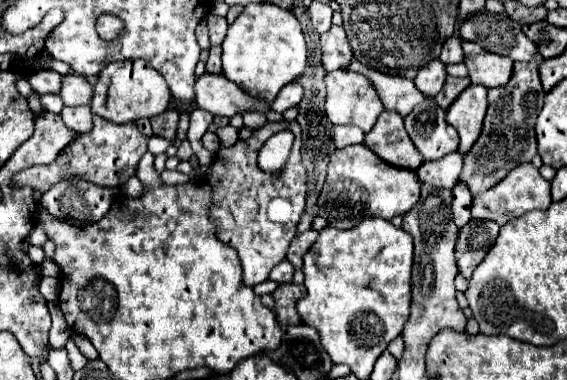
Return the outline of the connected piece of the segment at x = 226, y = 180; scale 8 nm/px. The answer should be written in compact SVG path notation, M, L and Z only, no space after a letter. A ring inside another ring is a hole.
M296 120L268 122L262 128L258 128L248 140L238 140L228 148L220 148L212 162L212 174L208 176L208 184L214 188L210 218L220 228L218 238L238 252L244 268L244 284L256 286L264 282L270 270L280 260L286 258L286 250L290 246L290 240L296 236L296 226L304 212L308 186L306 186L306 168L302 166L300 158L300 124ZM280 130L292 130L296 138L288 158L288 166L280 174L270 176L258 168L258 150L270 136L274 136ZM278 196L288 198L292 204L292 210L288 212L284 222L274 222L268 216L268 204Z

